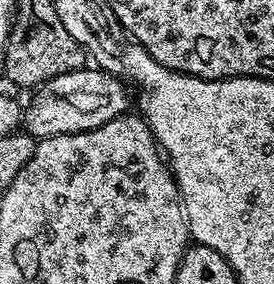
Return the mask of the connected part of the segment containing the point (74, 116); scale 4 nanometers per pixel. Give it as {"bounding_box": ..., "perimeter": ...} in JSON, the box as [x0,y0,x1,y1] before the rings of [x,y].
{"bounding_box":[21,66,132,140],"perimeter":[[[83,66],[72,70],[68,74],[60,74],[56,78],[52,78],[48,82],[39,84],[33,89],[30,105],[25,105],[22,113],[21,127],[28,135],[34,136],[38,140],[43,140],[49,136],[59,136],[60,134],[76,134],[77,132],[87,132],[88,130],[96,130],[100,126],[104,126],[104,122],[112,122],[118,116],[127,115],[132,108],[132,100],[130,104],[131,89],[127,87],[121,80],[117,80],[112,74],[103,72],[97,66]]]}

